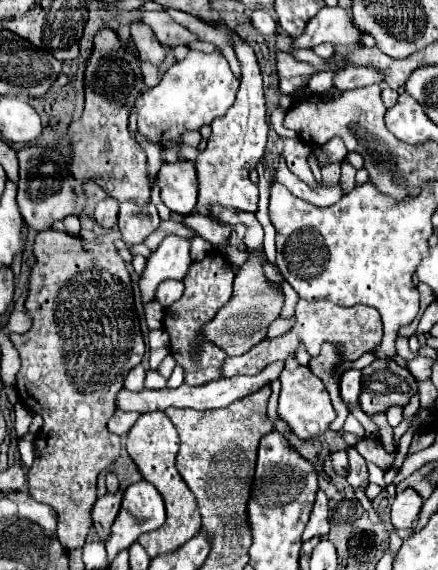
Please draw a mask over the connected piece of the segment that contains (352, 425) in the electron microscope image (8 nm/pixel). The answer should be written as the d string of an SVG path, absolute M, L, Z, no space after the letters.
M349 413L349 417L347 417L347 421L345 421L345 425L343 425L343 431L349 431L349 433L353 433L353 435L357 435L359 439L363 439L365 437L365 429L363 429L363 425Z

